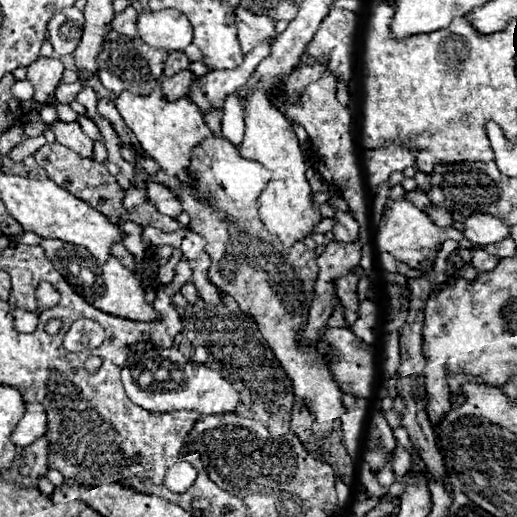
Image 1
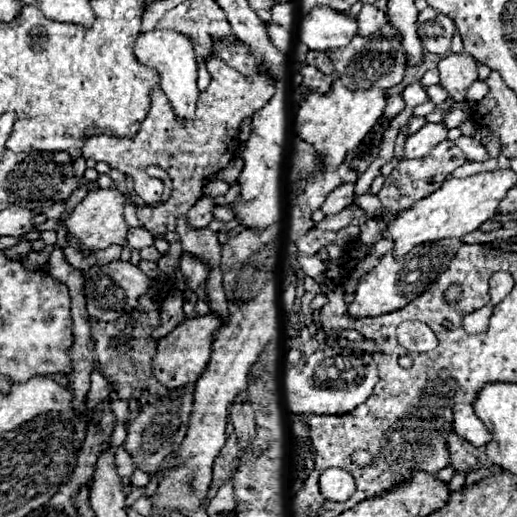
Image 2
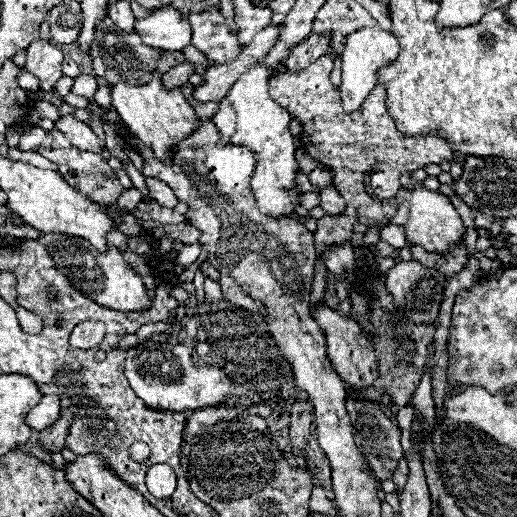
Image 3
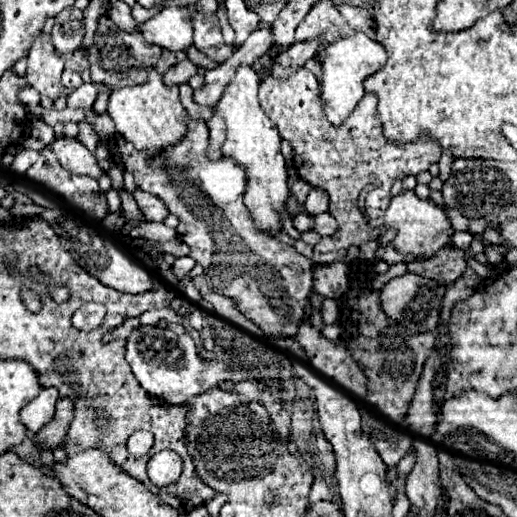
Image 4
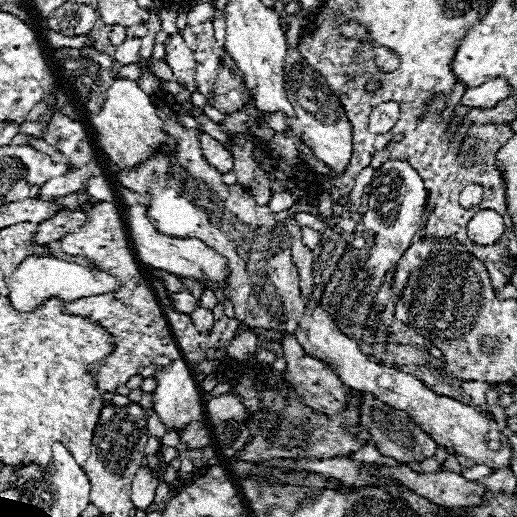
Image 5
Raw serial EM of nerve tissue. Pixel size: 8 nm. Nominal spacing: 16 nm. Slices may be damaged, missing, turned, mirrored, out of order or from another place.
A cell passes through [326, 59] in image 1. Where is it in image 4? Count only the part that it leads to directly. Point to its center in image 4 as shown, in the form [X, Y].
[325, 24]

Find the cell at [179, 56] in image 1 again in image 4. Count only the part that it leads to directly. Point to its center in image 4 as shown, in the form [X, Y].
[169, 58]

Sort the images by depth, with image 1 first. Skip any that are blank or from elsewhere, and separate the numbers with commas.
1, 2, 3, 5, 4

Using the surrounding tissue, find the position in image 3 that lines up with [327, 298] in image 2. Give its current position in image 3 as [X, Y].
[171, 291]

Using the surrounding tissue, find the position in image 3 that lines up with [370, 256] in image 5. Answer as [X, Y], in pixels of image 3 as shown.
[211, 369]

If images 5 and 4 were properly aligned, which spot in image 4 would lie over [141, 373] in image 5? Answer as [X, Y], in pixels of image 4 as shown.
[413, 179]

